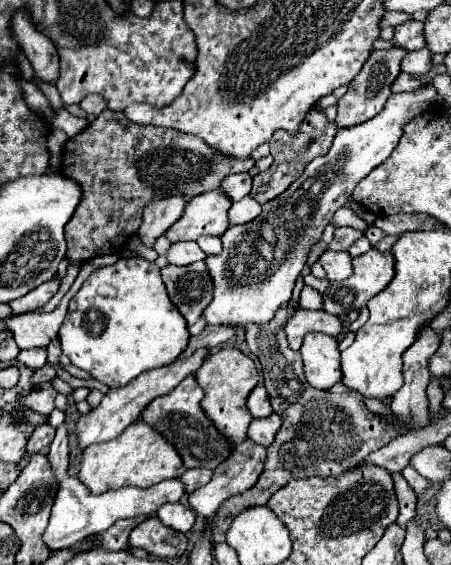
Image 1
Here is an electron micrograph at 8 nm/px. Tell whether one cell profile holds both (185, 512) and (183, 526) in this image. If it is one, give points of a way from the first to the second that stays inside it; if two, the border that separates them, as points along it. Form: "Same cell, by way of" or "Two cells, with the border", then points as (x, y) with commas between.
Same cell, by way of (183, 519)

